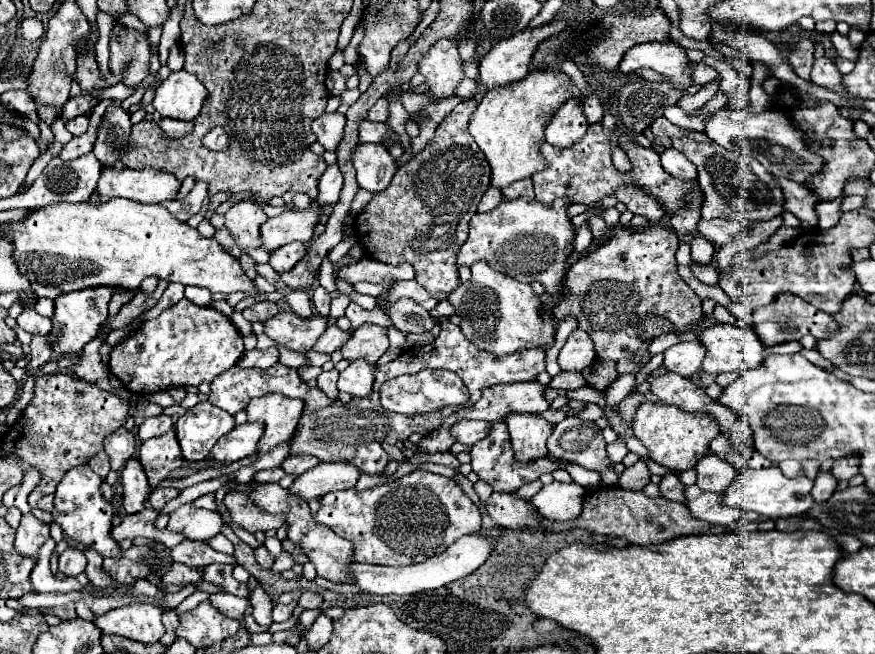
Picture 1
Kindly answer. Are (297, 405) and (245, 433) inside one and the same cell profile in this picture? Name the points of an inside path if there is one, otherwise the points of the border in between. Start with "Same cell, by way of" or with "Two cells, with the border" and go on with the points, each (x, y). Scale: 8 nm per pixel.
Two cells, with the border (247, 421), (260, 421), (265, 424), (264, 435), (260, 438), (260, 441), (258, 442), (257, 453)

